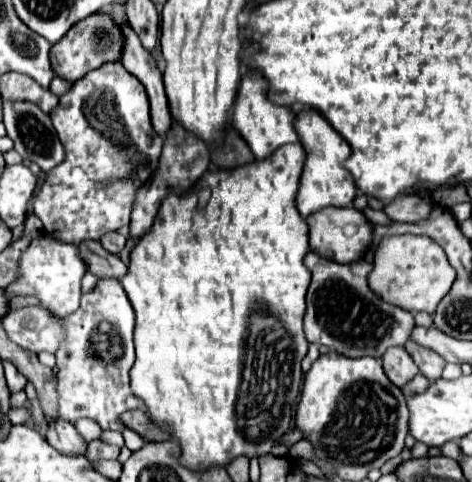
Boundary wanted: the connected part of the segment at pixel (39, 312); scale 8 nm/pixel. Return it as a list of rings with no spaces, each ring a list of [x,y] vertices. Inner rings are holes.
[[[35,305],[9,311],[3,317],[3,327],[7,327],[11,341],[33,353],[55,353],[65,339],[63,321],[51,315],[47,309]]]

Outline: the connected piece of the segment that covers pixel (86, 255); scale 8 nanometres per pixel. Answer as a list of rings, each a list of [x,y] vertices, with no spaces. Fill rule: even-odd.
[[[81,241],[77,247],[89,273],[97,277],[117,277],[117,279],[121,279],[127,273],[127,265],[117,255],[105,251],[99,241]]]

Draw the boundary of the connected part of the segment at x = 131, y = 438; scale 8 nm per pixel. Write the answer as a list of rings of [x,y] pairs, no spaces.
[[[123,427],[123,429],[121,429],[121,433],[123,433],[123,437],[125,437],[125,445],[127,445],[131,451],[135,451],[137,447],[141,447],[141,445],[143,445],[143,437],[141,437],[139,433],[135,433],[133,429]]]

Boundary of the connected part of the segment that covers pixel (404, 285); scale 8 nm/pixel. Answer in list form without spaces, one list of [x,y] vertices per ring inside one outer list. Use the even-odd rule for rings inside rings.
[[[399,235],[383,237],[373,255],[373,271],[369,287],[379,299],[393,303],[409,313],[435,313],[439,301],[447,295],[455,281],[455,269],[449,265],[445,251],[427,235]]]

